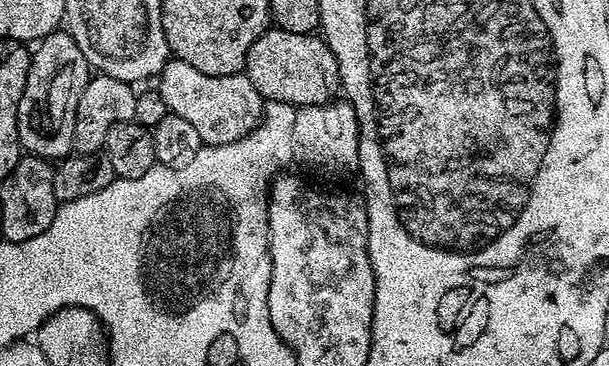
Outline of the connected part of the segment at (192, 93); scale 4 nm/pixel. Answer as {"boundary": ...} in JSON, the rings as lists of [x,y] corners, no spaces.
{"boundary":[[[170,58],[161,71],[159,82],[166,108],[192,124],[202,144],[218,147],[234,143],[244,135],[250,135],[261,122],[262,97],[243,73],[211,77],[207,73],[199,73],[199,69],[187,65],[187,61]]]}

